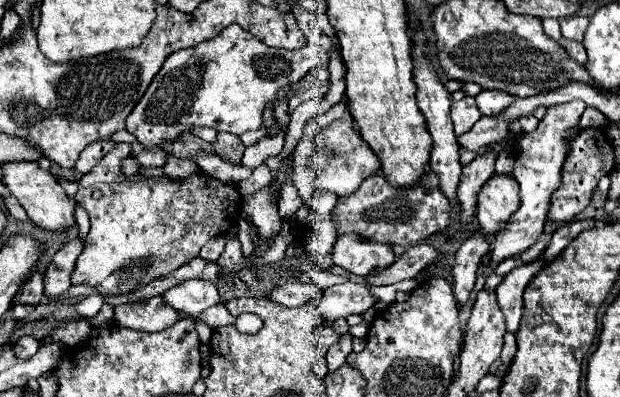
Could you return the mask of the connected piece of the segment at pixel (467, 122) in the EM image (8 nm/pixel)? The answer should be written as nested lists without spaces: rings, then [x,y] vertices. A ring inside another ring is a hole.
[[[467,95],[461,101],[453,103],[453,107],[451,107],[451,119],[453,119],[453,125],[455,125],[455,135],[457,137],[463,135],[463,133],[467,133],[481,119],[481,111],[477,109],[475,99]]]

